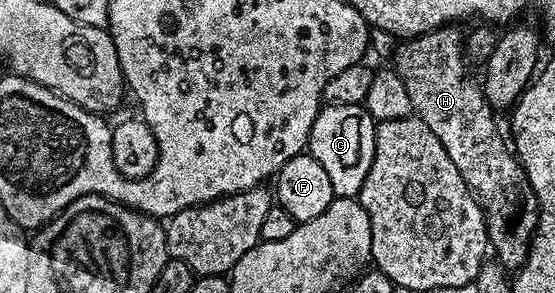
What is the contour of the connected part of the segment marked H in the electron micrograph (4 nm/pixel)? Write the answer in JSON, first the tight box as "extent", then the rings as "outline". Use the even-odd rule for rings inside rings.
{"extent":[392,26,538,274],"outline":[[[447,26],[403,39],[394,56],[392,68],[398,73],[400,82],[404,82],[404,90],[408,90],[413,115],[422,120],[424,126],[436,134],[436,138],[440,138],[440,146],[448,150],[448,158],[452,158],[456,170],[460,170],[460,178],[464,178],[470,192],[478,198],[478,204],[486,216],[486,239],[493,255],[494,252],[498,255],[495,256],[497,263],[507,273],[514,274],[528,258],[534,231],[538,229],[538,199],[511,145],[507,141],[505,144],[498,133],[498,124],[494,121],[495,109],[486,100],[481,83],[466,73],[468,57],[464,51],[463,33],[458,33],[458,30],[457,27]]]}

